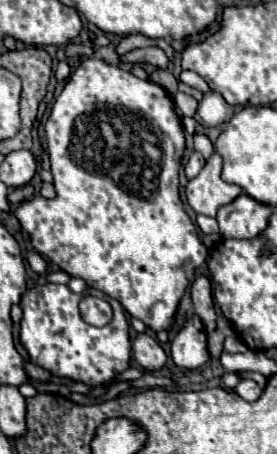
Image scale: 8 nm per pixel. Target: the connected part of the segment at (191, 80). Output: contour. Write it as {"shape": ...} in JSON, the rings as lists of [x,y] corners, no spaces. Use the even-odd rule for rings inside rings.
{"shape":[[[183,70],[181,72],[180,81],[202,93],[206,93],[210,90],[208,84],[204,81],[204,79],[202,79],[202,77],[189,70]]]}

